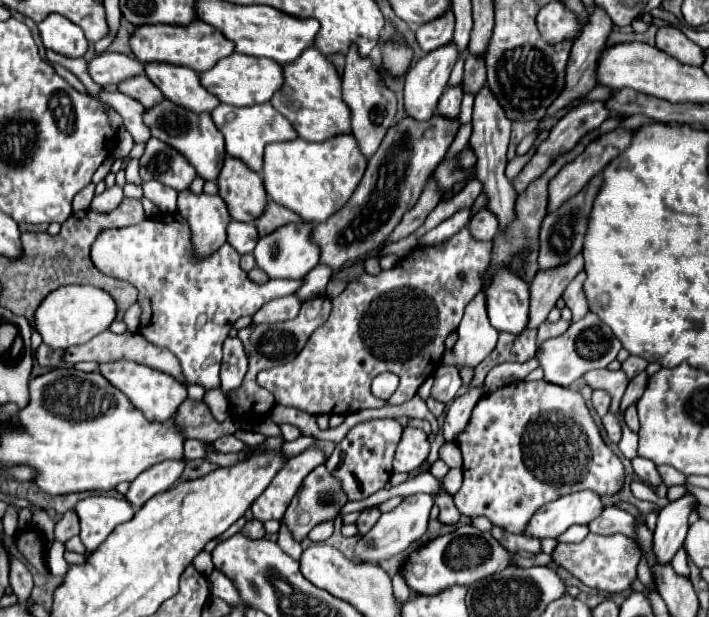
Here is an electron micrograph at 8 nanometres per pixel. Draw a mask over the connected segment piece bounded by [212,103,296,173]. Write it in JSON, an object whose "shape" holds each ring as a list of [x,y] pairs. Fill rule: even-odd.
{"shape":[[[220,103],[212,111],[212,119],[214,119],[218,131],[224,135],[226,153],[236,159],[242,159],[252,171],[258,171],[258,173],[262,171],[262,163],[264,163],[262,155],[264,155],[264,147],[268,143],[296,139],[294,127],[290,127],[288,119],[284,119],[270,103],[250,105],[250,107],[234,107],[234,105]]]}

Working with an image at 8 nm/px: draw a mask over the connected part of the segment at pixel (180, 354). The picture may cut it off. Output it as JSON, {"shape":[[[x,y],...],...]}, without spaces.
{"shape":[[[178,213],[154,215],[138,225],[104,231],[100,239],[96,239],[96,243],[92,245],[92,261],[104,275],[130,281],[138,289],[138,303],[142,305],[140,333],[144,333],[144,337],[152,345],[164,347],[178,357],[188,383],[198,383],[204,389],[212,389],[220,385],[218,373],[222,361],[222,343],[228,337],[232,323],[242,315],[252,317],[270,299],[296,293],[302,287],[304,279],[270,279],[264,285],[254,283],[248,279],[248,273],[240,269],[240,255],[232,251],[228,243],[220,247],[220,251],[216,251],[212,259],[192,261],[188,255],[188,239],[188,223],[184,223]]]}

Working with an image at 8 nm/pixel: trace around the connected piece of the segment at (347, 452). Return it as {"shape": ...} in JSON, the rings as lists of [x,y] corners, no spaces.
{"shape":[[[396,419],[366,421],[352,427],[348,435],[336,445],[334,453],[326,461],[326,467],[328,471],[332,471],[332,475],[338,475],[338,479],[344,481],[344,491],[350,501],[366,499],[388,483],[392,475],[394,451],[398,441],[402,439],[402,433],[404,433],[404,427]]]}

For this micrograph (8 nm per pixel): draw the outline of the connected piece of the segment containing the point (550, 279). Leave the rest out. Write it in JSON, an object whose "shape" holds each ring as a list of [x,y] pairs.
{"shape":[[[582,253],[572,257],[568,263],[540,271],[536,279],[530,283],[530,323],[528,329],[536,329],[542,321],[546,321],[550,309],[556,305],[568,283],[584,269]]]}

